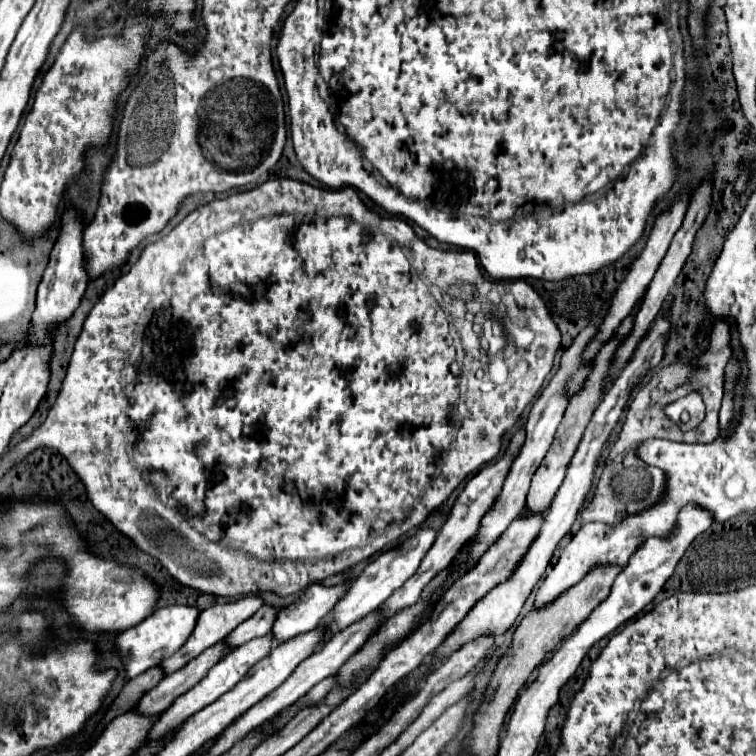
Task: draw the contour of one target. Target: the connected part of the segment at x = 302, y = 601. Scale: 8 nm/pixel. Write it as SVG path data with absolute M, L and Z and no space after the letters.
M310 585L290 607L278 611L272 627L274 641L284 643L296 635L316 629L336 605L338 597L342 597L342 593L346 593L346 585L336 585L332 589Z

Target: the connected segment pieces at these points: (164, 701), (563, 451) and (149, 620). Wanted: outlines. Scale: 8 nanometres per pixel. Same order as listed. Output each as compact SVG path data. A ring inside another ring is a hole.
M224 643L206 649L200 657L178 669L178 673L164 677L154 689L150 689L150 693L146 693L142 701L138 701L134 711L142 715L158 715L166 707L170 707L176 697L180 697L182 693L190 691L196 683L200 683L202 677L208 673L208 669L216 665L224 657L224 653L226 653Z
M634 313L620 325L618 337L614 337L614 341L608 341L608 343L602 347L602 351L598 353L598 357L596 357L596 361L594 361L594 371L592 371L592 375L588 377L584 389L582 389L580 393L576 393L574 399L570 401L570 405L566 407L566 413L564 413L564 419L562 419L562 423L560 423L560 427L558 427L558 431L556 431L554 443L550 445L550 449L548 449L548 453L546 453L542 465L540 465L538 471L534 473L534 481L532 481L532 485L530 485L530 493L528 493L528 499L526 499L526 515L542 515L542 513L550 507L550 501L554 499L554 493L556 493L558 487L562 485L564 475L566 475L566 469L568 469L568 463L570 463L570 459L572 459L572 455L574 455L574 449L578 447L578 441L582 439L584 429L586 429L586 425L588 425L588 421L590 421L590 417L592 417L592 413L594 413L598 401L602 399L602 391L606 389L606 385L602 385L602 383L606 383L606 371L610 369L610 357L614 357L614 349L618 349L618 341L626 335L626 331L630 331L632 317L634 317Z
M174 605L174 607L164 607L152 613L152 617L146 617L138 625L122 631L116 641L114 649L120 653L122 663L124 663L124 675L126 679L132 679L140 673L144 673L150 667L156 667L162 659L174 655L186 639L192 635L196 619L198 619L198 609L196 607L186 607L186 605Z

